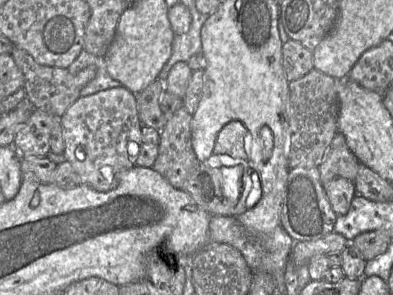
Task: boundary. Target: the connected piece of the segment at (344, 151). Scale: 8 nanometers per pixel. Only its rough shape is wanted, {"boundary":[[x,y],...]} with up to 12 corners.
{"boundary":[[336,133],[318,167],[324,185],[354,182],[360,165],[345,137]]}

